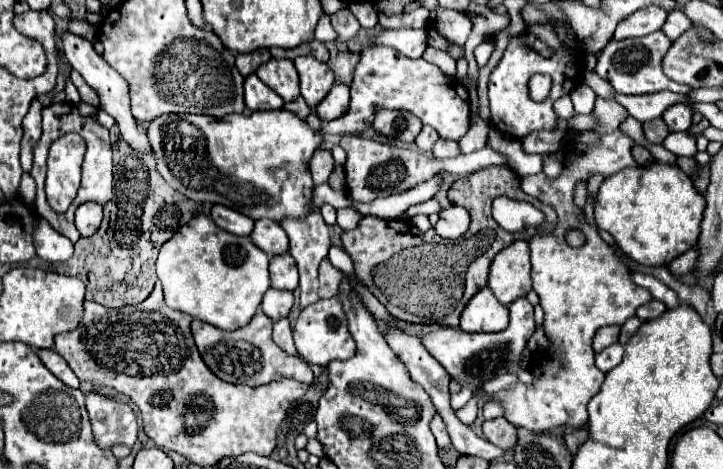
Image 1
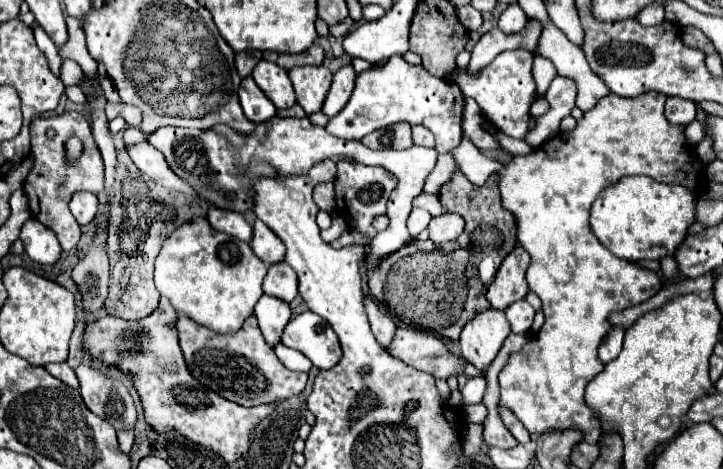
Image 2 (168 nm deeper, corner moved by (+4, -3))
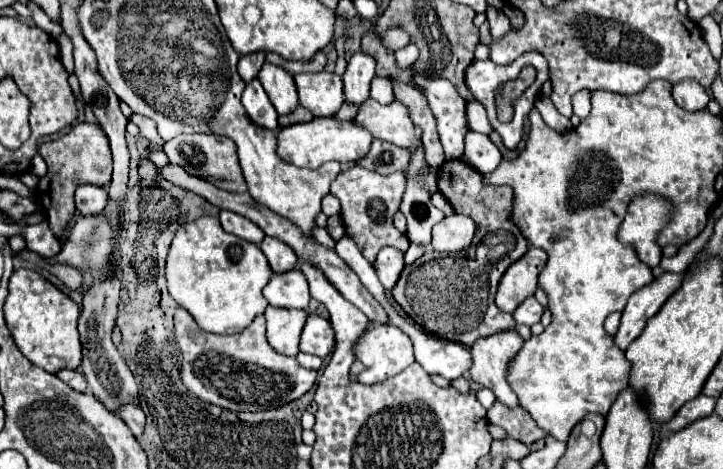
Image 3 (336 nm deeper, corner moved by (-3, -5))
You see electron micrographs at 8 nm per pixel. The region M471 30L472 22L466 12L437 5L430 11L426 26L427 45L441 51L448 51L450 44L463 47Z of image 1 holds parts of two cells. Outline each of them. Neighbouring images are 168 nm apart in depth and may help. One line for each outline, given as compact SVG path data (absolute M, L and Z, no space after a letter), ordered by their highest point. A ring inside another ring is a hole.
M437 5L430 11L429 22L451 45L463 47L472 32L472 22L466 12L449 10L441 5Z
M428 23L426 26L427 33L427 45L432 46L433 48L441 51L448 51L450 46L449 41L446 41L445 37L442 37L441 34L437 33L437 30L434 29L432 23Z

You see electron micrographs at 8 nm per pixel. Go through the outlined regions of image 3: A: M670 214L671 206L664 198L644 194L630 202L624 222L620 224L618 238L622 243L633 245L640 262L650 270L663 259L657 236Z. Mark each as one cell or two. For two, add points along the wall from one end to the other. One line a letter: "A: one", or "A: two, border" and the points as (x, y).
A: one

